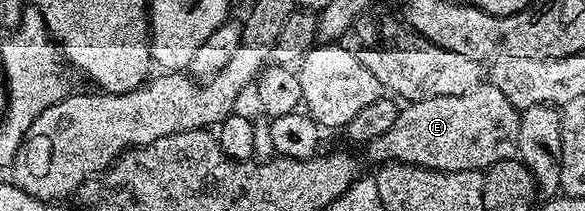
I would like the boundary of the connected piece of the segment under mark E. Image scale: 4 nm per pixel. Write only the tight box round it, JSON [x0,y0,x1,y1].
[365,83,520,173]

